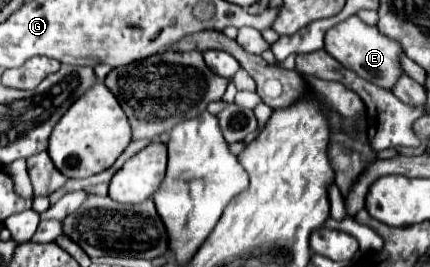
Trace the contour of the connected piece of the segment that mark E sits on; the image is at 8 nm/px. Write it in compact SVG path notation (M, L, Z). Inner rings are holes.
M350 16L344 22L332 26L326 32L326 46L324 50L336 58L344 68L354 70L360 78L374 82L380 88L392 90L394 84L398 82L398 78L404 74L402 64L400 64L400 54L402 54L402 46L396 40L390 40L388 36L380 34L380 30L376 26L368 26L366 22L362 22L358 16Z

